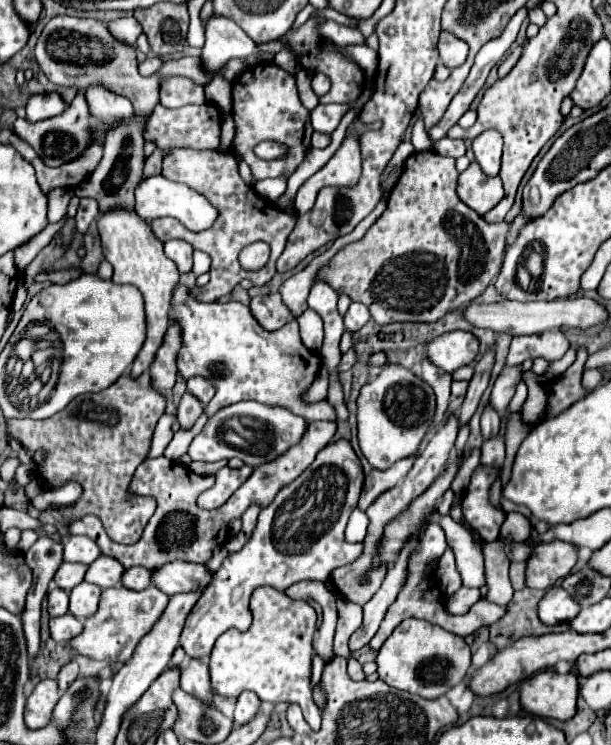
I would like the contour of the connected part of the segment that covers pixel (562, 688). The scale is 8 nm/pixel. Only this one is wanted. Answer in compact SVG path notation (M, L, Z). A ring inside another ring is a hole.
M540 671L520 685L520 701L526 711L538 717L566 721L576 713L578 675Z

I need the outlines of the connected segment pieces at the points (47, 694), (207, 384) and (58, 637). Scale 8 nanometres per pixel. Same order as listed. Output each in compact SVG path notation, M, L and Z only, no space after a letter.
M46 679L40 681L32 695L26 701L26 711L24 711L24 723L30 729L40 729L46 727L50 723L52 711L58 703L60 695L58 695L58 685L54 679Z
M192 377L192 379L188 379L188 391L190 391L194 397L198 397L204 405L210 403L210 399L212 399L214 393L216 393L212 381L206 379L206 377Z
M70 613L50 619L50 633L52 633L52 639L58 643L66 643L66 641L74 639L78 633L82 633L82 629L84 629L82 621L78 621Z

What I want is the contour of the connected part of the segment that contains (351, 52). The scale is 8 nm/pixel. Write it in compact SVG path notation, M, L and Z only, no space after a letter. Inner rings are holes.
M354 45L354 47L346 47L340 49L342 53L346 53L354 63L360 65L360 69L366 73L366 77L374 77L376 75L376 67L378 67L378 53L372 51L368 45Z

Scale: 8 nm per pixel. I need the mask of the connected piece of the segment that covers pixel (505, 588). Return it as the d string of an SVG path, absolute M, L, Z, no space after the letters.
M500 541L484 543L482 553L486 563L486 587L488 587L486 599L494 603L508 603L514 595L514 589L508 579L510 561L502 549L502 543Z

